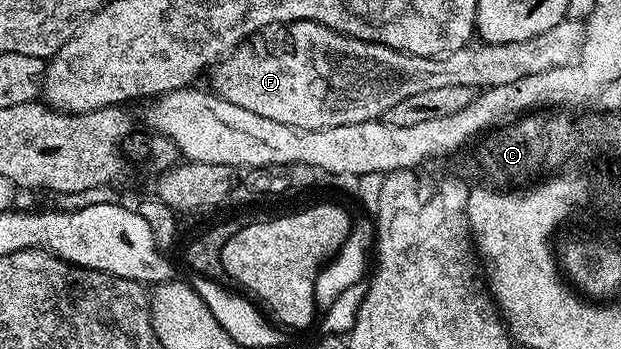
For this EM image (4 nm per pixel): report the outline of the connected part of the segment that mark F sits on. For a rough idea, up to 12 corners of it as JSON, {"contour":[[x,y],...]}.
{"contour":[[310,20],[211,71],[238,108],[307,130],[433,88],[569,65],[581,23],[423,58]]}

